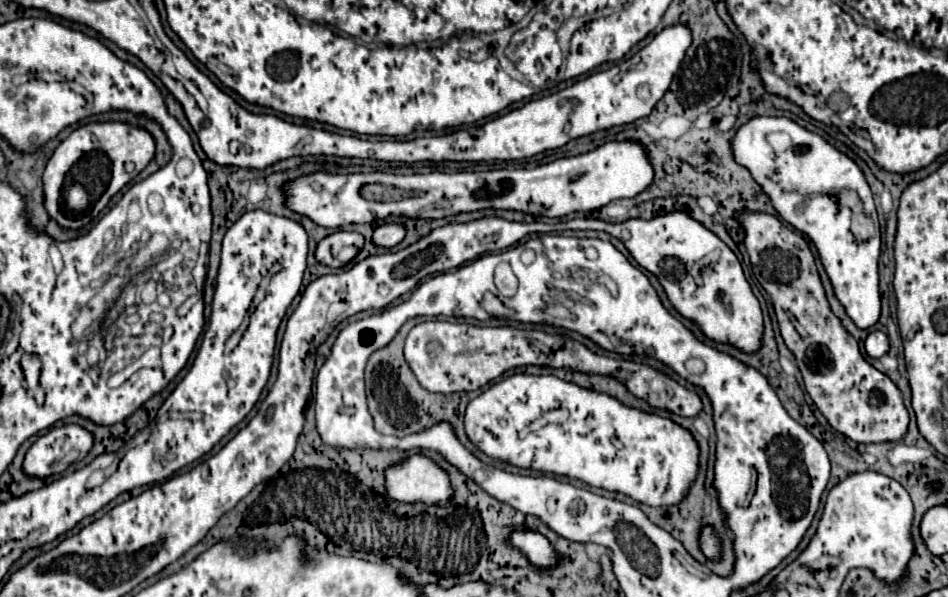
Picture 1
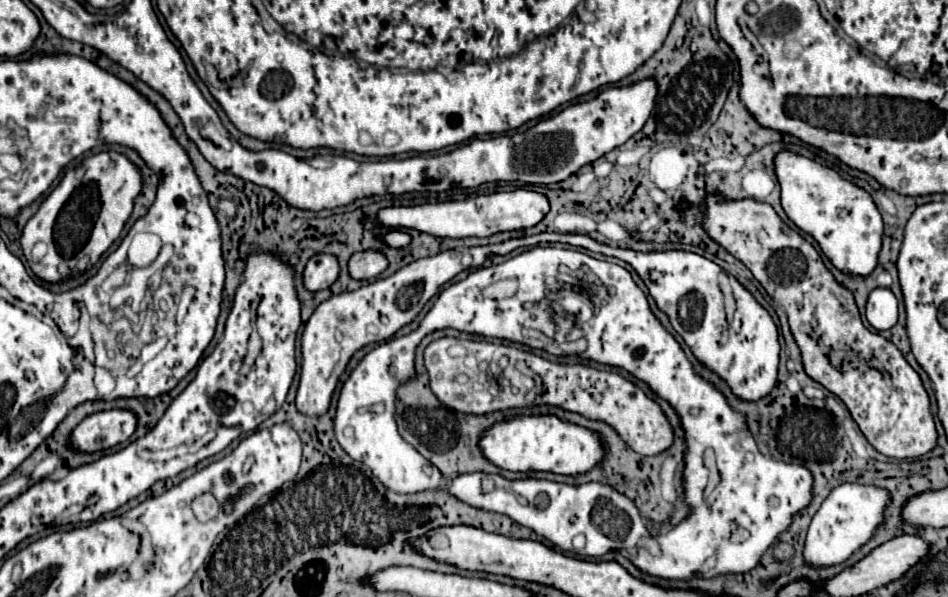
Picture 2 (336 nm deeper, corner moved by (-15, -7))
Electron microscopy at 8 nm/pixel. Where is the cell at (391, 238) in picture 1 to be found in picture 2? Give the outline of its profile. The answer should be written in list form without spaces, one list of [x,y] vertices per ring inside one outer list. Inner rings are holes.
[[[379,251],[355,253],[349,259],[349,275],[353,279],[375,279],[387,269],[387,259]]]

